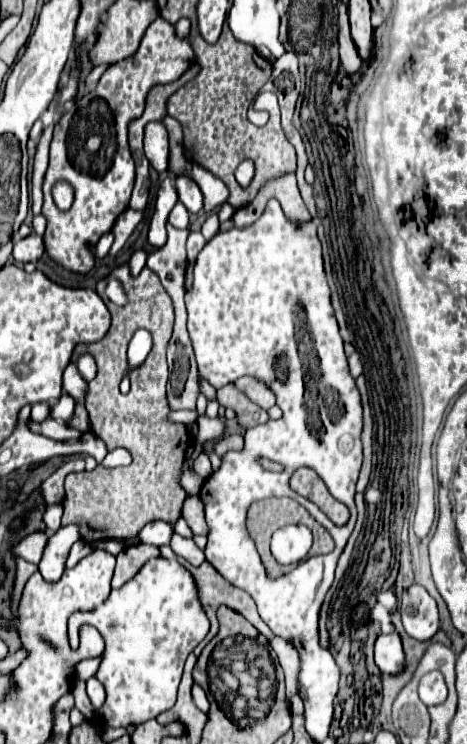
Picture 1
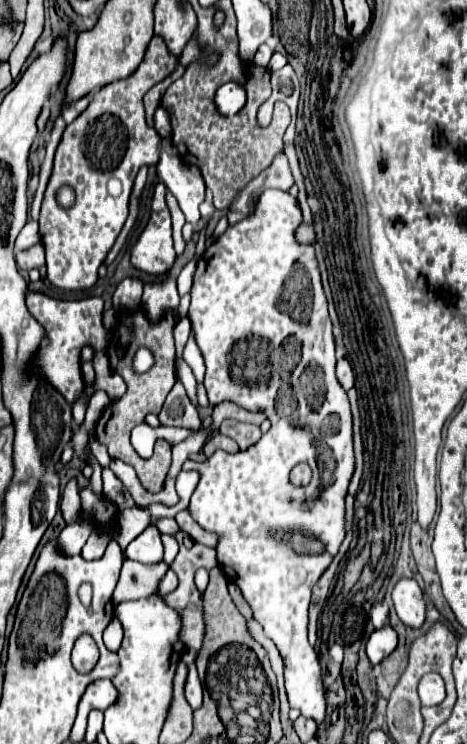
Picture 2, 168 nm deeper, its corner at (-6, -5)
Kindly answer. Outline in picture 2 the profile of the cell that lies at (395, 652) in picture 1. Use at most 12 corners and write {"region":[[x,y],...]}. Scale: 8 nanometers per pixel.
{"region":[[392,626],[374,630],[366,642],[370,662],[380,664],[398,644]]}

